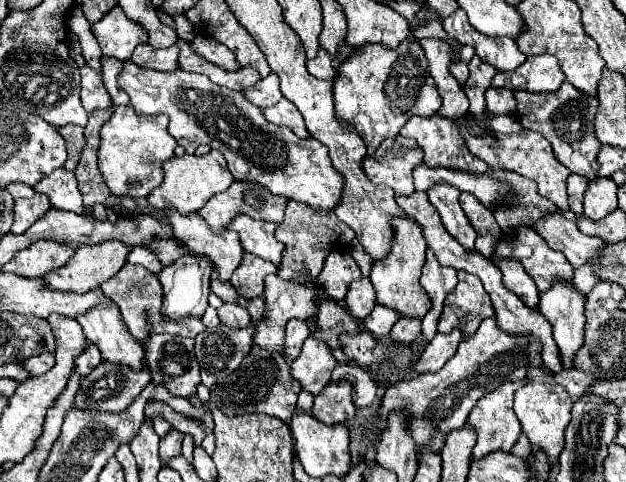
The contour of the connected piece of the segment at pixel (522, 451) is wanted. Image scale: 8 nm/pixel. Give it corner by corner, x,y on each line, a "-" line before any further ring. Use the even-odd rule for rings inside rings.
521,434
521,436
519,436
519,440
517,440
517,442
515,442
515,446
511,448
511,454
519,456
519,458
523,458
523,460
527,460
527,458
529,458
529,454
531,454
531,444
529,444
529,440
527,440
527,436
525,436
525,434

